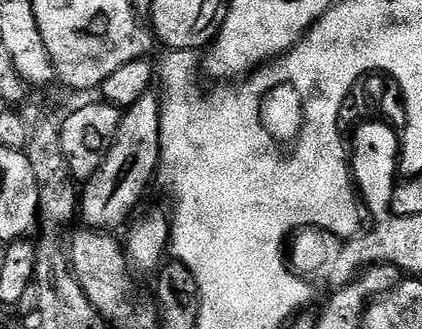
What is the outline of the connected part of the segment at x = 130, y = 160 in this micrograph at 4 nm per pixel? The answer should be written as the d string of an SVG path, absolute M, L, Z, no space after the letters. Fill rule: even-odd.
M154 89L146 91L140 101L122 111L122 124L112 149L108 149L108 157L104 157L104 165L96 169L91 179L85 180L80 191L80 219L86 222L83 224L87 228L109 232L114 229L110 227L118 227L126 222L129 224L130 214L141 205L150 182L153 179L155 182L162 158L160 121L163 104L156 92Z

